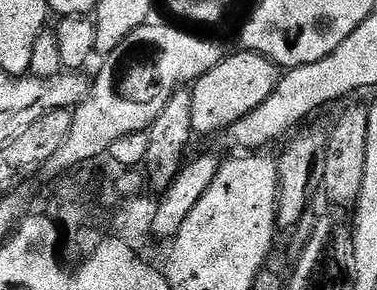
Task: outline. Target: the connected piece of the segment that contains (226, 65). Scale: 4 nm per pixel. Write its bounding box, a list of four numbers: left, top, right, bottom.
[191,51,279,137]

